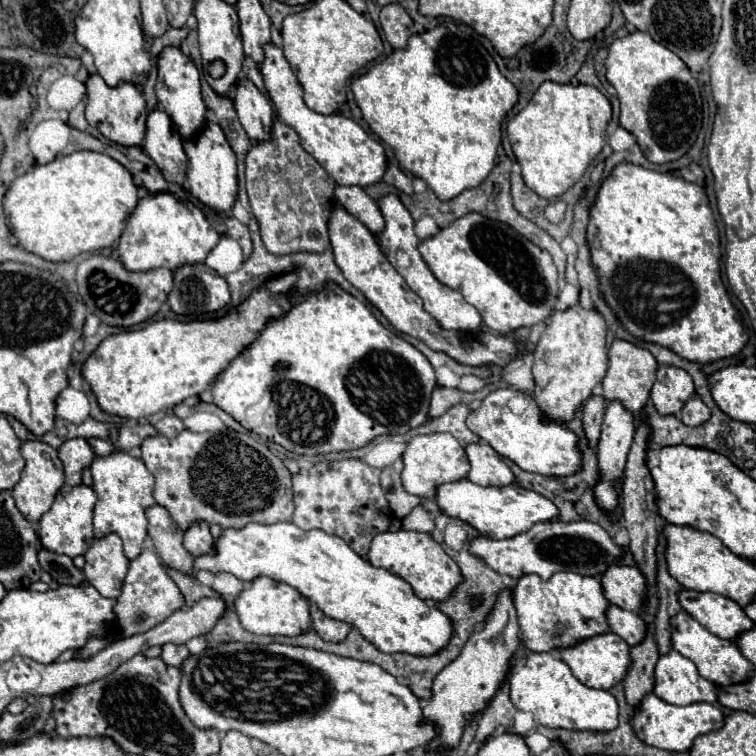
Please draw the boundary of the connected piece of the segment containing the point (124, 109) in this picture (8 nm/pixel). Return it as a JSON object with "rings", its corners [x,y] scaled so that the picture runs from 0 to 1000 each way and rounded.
{"rings":[[[119,98],[114,106],[114,159],[130,169],[143,185],[161,193],[185,193],[190,185],[190,161],[193,161],[193,135],[185,119],[172,108],[159,108],[156,114],[143,114],[132,98]]]}

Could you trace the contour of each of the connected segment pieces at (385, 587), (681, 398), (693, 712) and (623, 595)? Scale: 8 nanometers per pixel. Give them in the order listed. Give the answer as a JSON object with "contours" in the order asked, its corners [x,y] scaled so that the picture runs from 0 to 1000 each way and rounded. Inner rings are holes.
{"contours":[[[[365,690],[365,693],[325,693],[323,698],[299,698],[283,714],[280,733],[265,733],[257,738],[257,757],[302,757],[323,770],[333,770],[341,762],[354,762],[365,770],[376,770],[392,778],[405,794],[415,796],[434,817],[452,820],[476,833],[476,839],[489,847],[505,862],[540,862],[569,868],[587,857],[598,841],[598,823],[587,815],[574,799],[556,794],[540,770],[529,762],[492,749],[487,741],[476,738],[452,712],[431,706],[429,701],[397,701],[389,690]]],[[[873,484],[860,526],[870,548],[897,548],[910,526],[918,521],[918,505],[913,495],[894,484]]],[[[860,915],[839,937],[839,944],[833,947],[833,958],[841,968],[841,974],[847,974],[847,979],[852,979],[857,987],[868,987],[868,989],[886,992],[886,995],[907,995],[915,989],[918,976],[955,963],[958,947],[955,947],[952,934],[939,931],[939,929],[918,929],[910,934],[892,934],[892,931],[873,926],[868,918]]],[[[812,746],[794,762],[794,772],[804,796],[825,807],[847,810],[847,783],[852,783],[852,762],[847,762],[847,754],[841,749]]]]}

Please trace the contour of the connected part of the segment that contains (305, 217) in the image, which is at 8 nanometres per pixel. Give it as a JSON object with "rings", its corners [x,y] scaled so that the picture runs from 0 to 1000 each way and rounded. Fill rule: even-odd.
{"rings":[[[362,161],[357,169],[357,185],[333,188],[328,204],[325,204],[325,251],[333,270],[333,280],[344,296],[349,325],[360,336],[384,336],[384,333],[429,333],[437,328],[434,315],[434,291],[442,275],[442,238],[437,238],[434,228],[415,212],[413,204],[407,204],[397,193],[394,177],[373,164]]]}

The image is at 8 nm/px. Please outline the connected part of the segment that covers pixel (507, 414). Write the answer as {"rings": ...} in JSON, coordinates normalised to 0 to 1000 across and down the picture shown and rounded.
{"rings":[[[661,513],[648,519],[638,537],[624,542],[616,553],[616,563],[646,585],[661,603],[677,608],[696,624],[720,630],[754,630],[767,619],[767,598],[762,593],[765,579],[743,558],[730,558],[717,550],[706,526],[677,513]]]}

